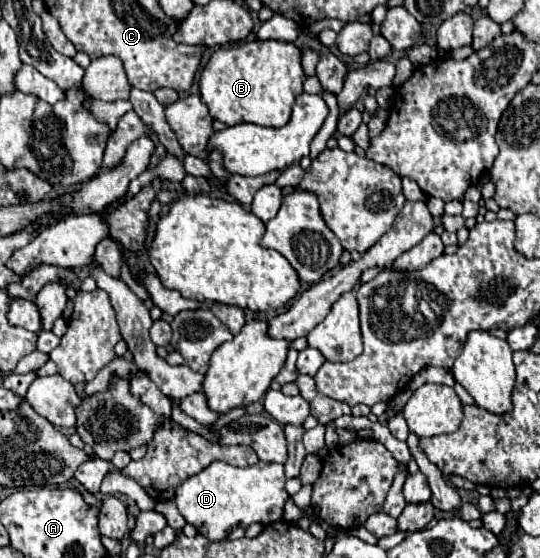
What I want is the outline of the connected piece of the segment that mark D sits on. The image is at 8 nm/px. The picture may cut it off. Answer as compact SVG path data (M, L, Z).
M212 462L202 472L184 480L174 496L174 502L188 524L210 542L224 540L236 526L248 528L254 522L272 524L282 518L288 492L284 488L284 466L274 462L258 462L238 468L226 462Z

